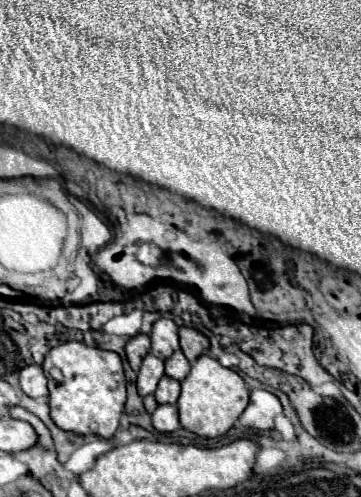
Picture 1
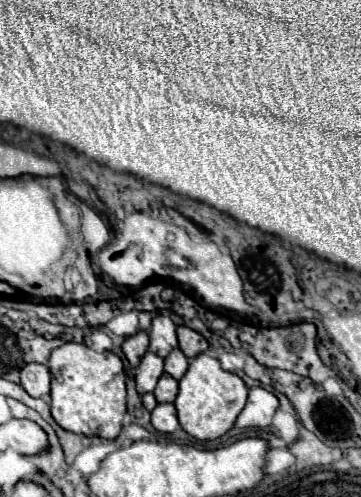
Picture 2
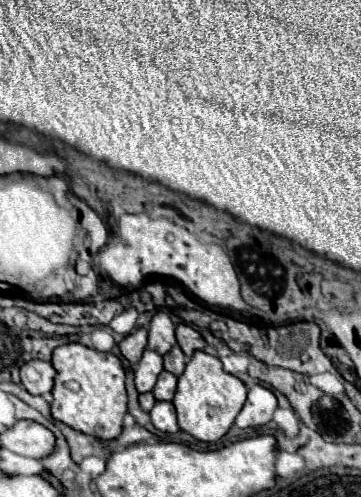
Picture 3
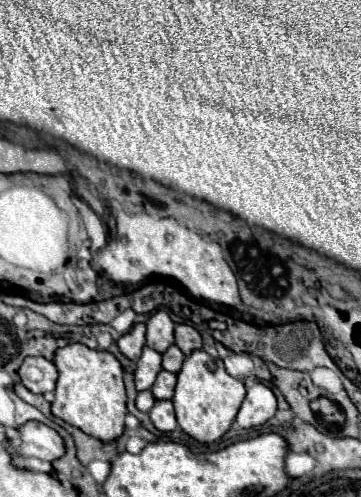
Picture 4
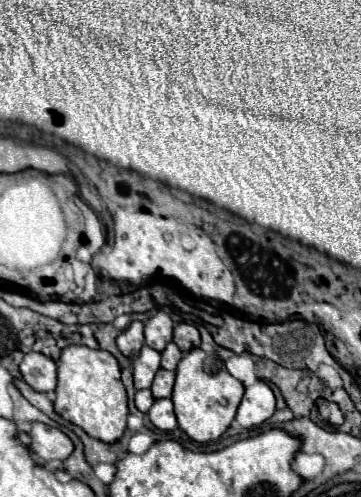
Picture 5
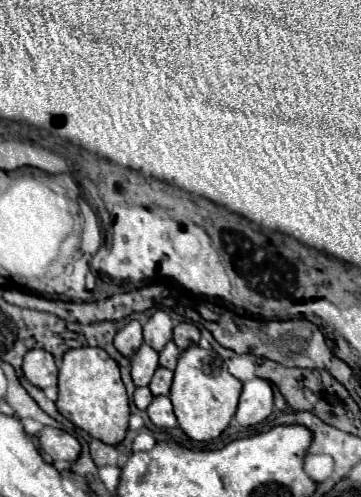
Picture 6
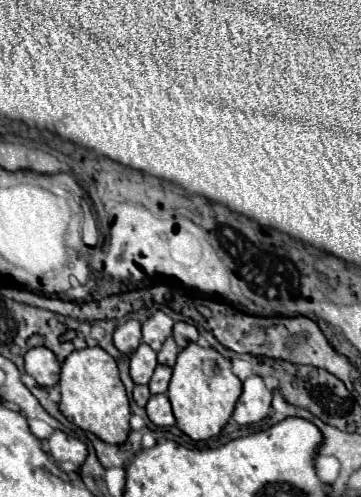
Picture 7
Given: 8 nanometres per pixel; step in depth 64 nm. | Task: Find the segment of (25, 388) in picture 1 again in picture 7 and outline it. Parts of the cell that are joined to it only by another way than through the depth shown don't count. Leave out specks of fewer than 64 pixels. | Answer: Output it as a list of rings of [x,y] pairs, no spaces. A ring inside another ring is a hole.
[[[32,348],[24,354],[24,370],[26,374],[30,374],[38,386],[54,386],[60,378],[60,364],[56,360],[56,356],[44,348]]]

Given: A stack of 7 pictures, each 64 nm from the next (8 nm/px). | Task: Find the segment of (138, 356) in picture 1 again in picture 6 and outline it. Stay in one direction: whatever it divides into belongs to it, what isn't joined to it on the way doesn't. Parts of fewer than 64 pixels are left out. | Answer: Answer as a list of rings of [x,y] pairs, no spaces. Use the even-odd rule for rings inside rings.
[[[130,320],[126,326],[122,326],[118,330],[118,334],[114,336],[114,346],[120,354],[124,356],[132,356],[140,346],[142,346],[144,338],[142,338],[142,324],[138,320]]]

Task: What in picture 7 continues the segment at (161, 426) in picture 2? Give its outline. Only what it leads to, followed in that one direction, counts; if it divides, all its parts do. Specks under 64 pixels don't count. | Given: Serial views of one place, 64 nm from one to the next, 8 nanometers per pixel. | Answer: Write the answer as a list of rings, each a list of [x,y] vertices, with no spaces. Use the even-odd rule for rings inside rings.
[[[166,394],[152,396],[146,404],[146,412],[148,412],[150,422],[156,426],[174,426],[176,424],[174,412],[170,408],[170,400]]]

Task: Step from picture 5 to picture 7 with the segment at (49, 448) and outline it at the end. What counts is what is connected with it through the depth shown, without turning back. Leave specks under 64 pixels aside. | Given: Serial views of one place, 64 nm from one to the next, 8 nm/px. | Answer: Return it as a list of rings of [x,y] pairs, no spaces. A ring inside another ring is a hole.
[[[54,430],[48,438],[48,452],[56,462],[74,462],[76,466],[80,466],[86,458],[86,444],[82,444],[78,438],[72,438],[60,430]]]

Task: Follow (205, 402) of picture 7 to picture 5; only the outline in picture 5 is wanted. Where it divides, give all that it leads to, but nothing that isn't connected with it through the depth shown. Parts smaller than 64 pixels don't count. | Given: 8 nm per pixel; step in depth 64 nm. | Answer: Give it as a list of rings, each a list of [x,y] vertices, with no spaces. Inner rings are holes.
[[[194,348],[184,354],[176,370],[174,384],[174,412],[180,428],[196,442],[210,442],[220,438],[236,416],[240,400],[244,396],[244,386],[234,376],[228,374],[224,362],[216,354],[208,354],[202,348]]]

